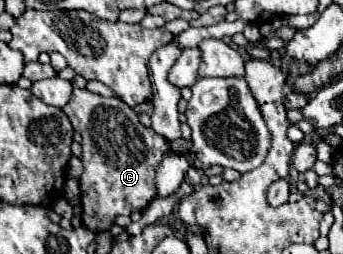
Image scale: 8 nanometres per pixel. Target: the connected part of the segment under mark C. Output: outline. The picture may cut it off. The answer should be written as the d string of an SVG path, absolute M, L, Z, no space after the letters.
M74 89L72 99L62 111L82 135L82 223L94 233L108 231L118 215L144 211L146 205L156 197L154 173L164 155L188 153L192 149L192 141L168 141L166 137L154 133L154 129L144 127L138 121L136 111L120 97L100 97L86 89Z

